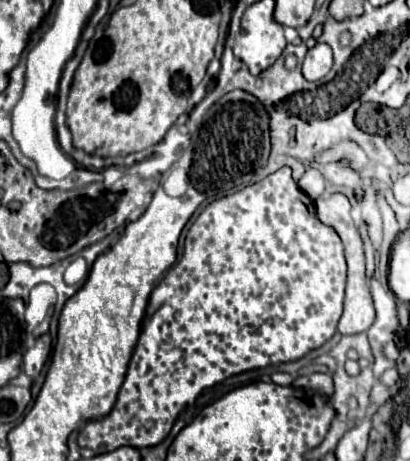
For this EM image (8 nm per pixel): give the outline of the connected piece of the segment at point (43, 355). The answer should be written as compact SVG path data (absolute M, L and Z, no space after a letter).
M42 335L36 339L36 345L32 349L26 351L24 355L24 363L22 363L22 369L28 377L36 377L44 363L48 361L50 357L50 351L52 351L52 341L50 341L50 335Z

